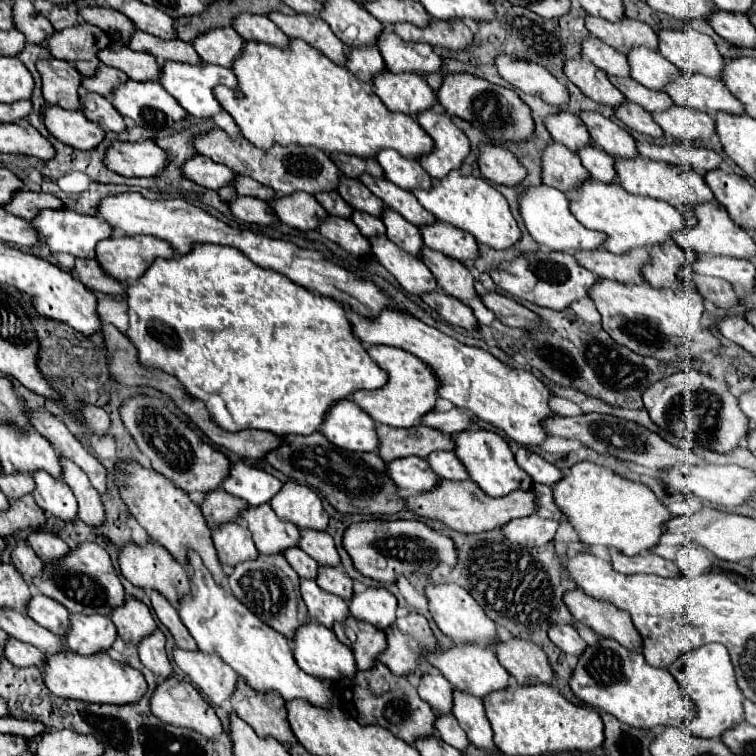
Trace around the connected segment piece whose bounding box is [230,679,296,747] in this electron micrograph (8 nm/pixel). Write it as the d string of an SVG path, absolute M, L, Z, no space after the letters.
M240 679L238 691L230 697L230 705L234 713L256 731L258 737L274 737L290 747L296 743L296 737L288 723L286 703L280 695L258 695L250 687L246 687L244 679Z

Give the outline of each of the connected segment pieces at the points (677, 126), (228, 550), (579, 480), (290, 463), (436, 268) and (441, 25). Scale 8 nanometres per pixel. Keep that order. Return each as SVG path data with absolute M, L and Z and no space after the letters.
M674 105L668 111L654 113L654 121L664 129L666 135L680 141L704 141L714 137L714 117L704 111L694 111L690 107Z
M240 521L226 523L220 529L216 529L212 533L212 541L220 561L230 567L236 567L238 563L244 563L244 561L254 561L260 555L258 549L254 547L248 527Z
M590 461L572 465L568 475L552 485L552 493L554 503L562 511L562 521L574 527L582 543L614 547L624 555L636 555L654 547L662 535L662 523L670 519L668 509L646 485L622 479Z
M320 431L306 437L282 435L282 443L268 451L264 459L286 477L312 485L312 489L328 499L328 503L340 513L392 515L404 507L400 495L396 495L394 483L386 475L386 463L376 453L348 453L340 447L332 447Z
M424 247L424 251L422 251L422 261L434 273L438 287L442 287L446 295L452 295L454 299L458 299L466 305L470 299L480 299L480 293L474 287L476 279L472 277L472 273L468 271L466 265L462 265L456 259L450 259L434 249L428 249L428 247Z
M432 21L428 27L420 29L414 25L398 23L394 33L408 43L428 43L432 47L442 47L450 51L462 51L474 41L472 31L462 21Z

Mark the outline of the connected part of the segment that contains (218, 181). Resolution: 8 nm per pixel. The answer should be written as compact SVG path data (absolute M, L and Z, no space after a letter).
M196 155L190 161L186 161L182 167L182 175L208 189L220 189L224 185L230 185L232 179L236 179L234 171L226 169L226 165L222 163L206 159L204 155Z

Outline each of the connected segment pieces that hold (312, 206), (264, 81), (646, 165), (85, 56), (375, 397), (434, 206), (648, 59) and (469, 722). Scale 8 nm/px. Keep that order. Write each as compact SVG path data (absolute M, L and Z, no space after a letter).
M290 195L278 197L270 203L278 219L300 231L314 231L322 225L322 219L328 217L326 209L316 201L314 195Z
M302 39L290 41L288 49L270 47L266 43L246 41L244 53L234 61L232 71L238 77L238 87L244 97L238 99L232 89L216 87L214 95L222 103L222 107L234 117L242 135L260 149L270 149L274 145L312 145L328 153L350 153L358 157L376 157L382 149L394 149L408 159L420 159L434 149L432 137L408 115L398 115L388 111L388 107L378 99L372 89L372 83L358 81L350 71L330 61L318 49L306 45Z
M636 157L636 159L616 159L616 173L618 173L618 183L622 183L622 187L626 191L630 191L634 195L646 195L652 199L666 201L682 213L690 207L702 205L706 201L714 201L714 193L706 187L704 177L686 167L668 165L668 163L652 161L646 157Z
M82 23L64 31L54 33L48 39L48 49L52 57L72 63L84 77L94 75L102 65L98 51L110 45L108 33L102 33L98 27Z
M374 345L366 351L374 361L378 361L378 367L388 373L388 381L384 387L374 389L374 391L366 391L366 389L356 391L352 395L352 401L358 407L362 407L376 423L384 423L390 427L418 425L420 417L424 413L428 413L430 409L434 409L436 387L438 387L438 379L434 377L434 373L418 357L414 357L412 353L406 353L402 349L396 349L396 347Z
M452 171L446 179L442 179L430 191L418 189L418 191L414 191L414 195L420 201L420 205L426 211L430 211L438 221L450 223L450 225L474 235L476 241L482 245L488 245L492 249L510 249L522 239L522 231L520 231L514 215L510 213L510 205L508 205L506 197L480 177L472 177L472 175L464 177L464 175L460 175L460 171Z
M646 47L632 49L628 55L628 63L632 67L632 79L656 91L664 91L666 85L674 83L674 79L680 79L682 75L678 67L674 67L666 57Z
M454 691L452 713L462 725L462 729L468 733L468 739L472 745L484 749L486 753L498 753L496 743L494 743L494 731L490 727L490 721L486 719L486 709L480 699Z

